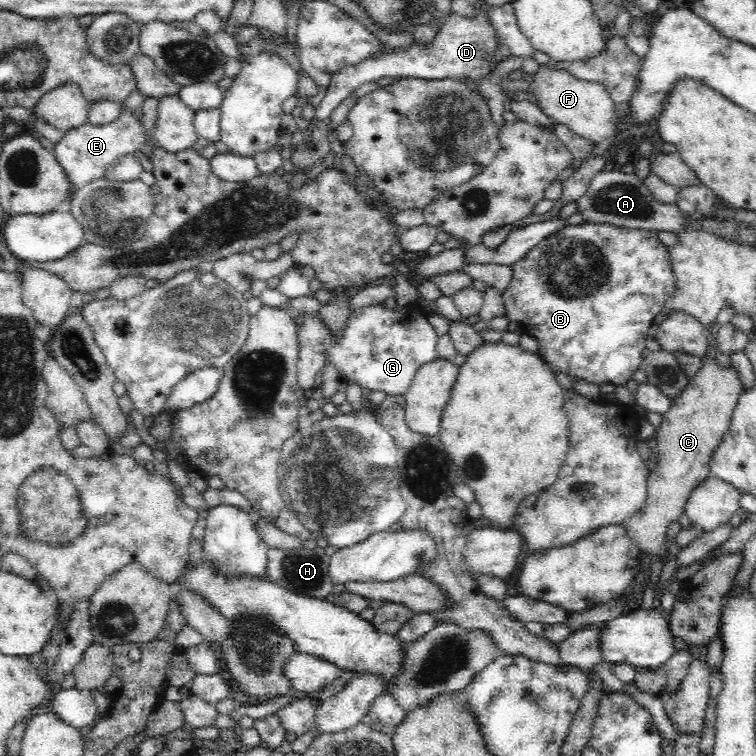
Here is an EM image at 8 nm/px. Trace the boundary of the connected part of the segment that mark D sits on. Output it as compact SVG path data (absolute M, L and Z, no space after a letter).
M450 12L448 19L440 26L432 42L424 45L415 41L407 49L392 49L386 46L385 51L379 55L372 55L358 64L348 65L331 74L330 84L327 86L326 95L317 106L315 117L319 121L330 118L334 108L348 98L352 91L360 88L361 84L372 82L379 78L419 78L424 80L442 80L453 78L470 78L474 82L486 78L490 70L495 68L488 61L488 54L498 54L497 32L488 20L487 14L476 12L474 18L465 18Z

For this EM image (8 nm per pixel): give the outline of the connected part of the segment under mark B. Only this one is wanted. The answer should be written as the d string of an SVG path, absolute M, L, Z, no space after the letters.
M580 223L579 225L568 225L559 231L547 236L540 244L530 249L522 260L518 260L513 265L512 278L510 284L501 294L506 309L505 316L512 322L519 322L522 332L534 337L538 342L538 355L549 369L560 371L564 376L575 380L579 378L588 384L600 387L601 384L611 384L625 387L627 382L632 379L632 375L641 368L643 362L642 352L648 340L648 328L653 325L656 314L660 314L666 300L676 292L674 289L674 269L670 263L667 246L658 239L658 232L655 230L640 230L614 226L611 224Z

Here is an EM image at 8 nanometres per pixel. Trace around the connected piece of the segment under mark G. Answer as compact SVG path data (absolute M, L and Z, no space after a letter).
M376 304L352 310L346 328L340 334L333 335L320 314L305 314L298 312L301 320L295 320L299 338L299 360L297 363L298 385L300 389L314 389L317 374L324 372L324 363L332 363L339 374L347 381L358 383L362 389L372 392L384 392L388 396L404 395L414 381L416 372L423 364L436 360L436 342L438 335L427 321L427 313L418 306L409 306L402 312L387 309L384 305Z

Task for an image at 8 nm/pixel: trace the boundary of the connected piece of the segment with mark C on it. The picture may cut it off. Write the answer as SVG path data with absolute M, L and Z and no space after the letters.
M704 357L702 368L689 380L680 396L672 400L670 410L663 415L662 424L655 432L656 462L654 468L649 470L646 502L634 516L622 523L640 552L647 552L650 557L657 556L663 562L666 559L666 528L685 513L688 497L710 476L711 454L730 426L734 408L743 391L739 372L735 368L723 368L717 359Z

